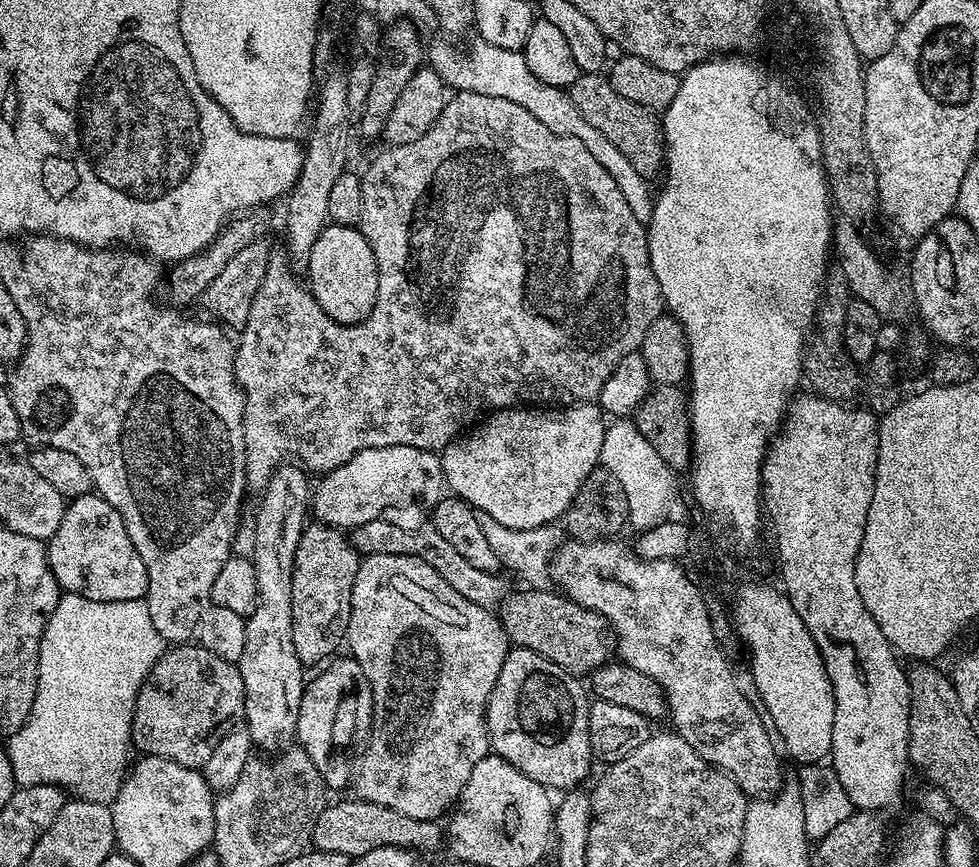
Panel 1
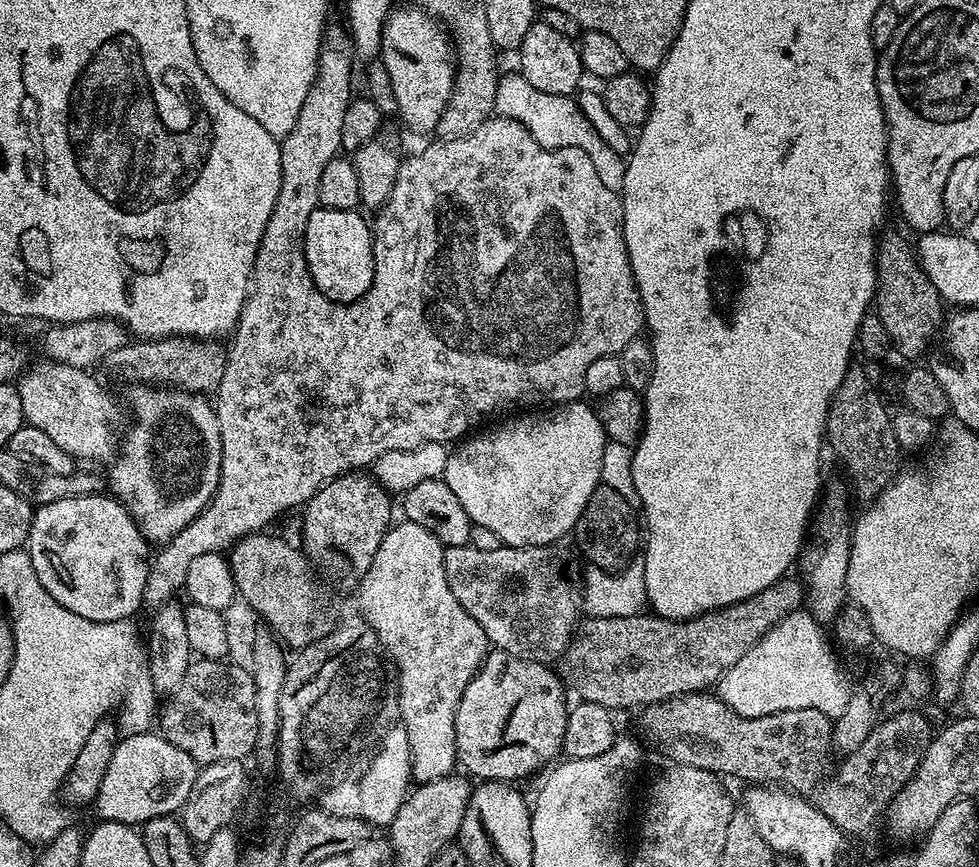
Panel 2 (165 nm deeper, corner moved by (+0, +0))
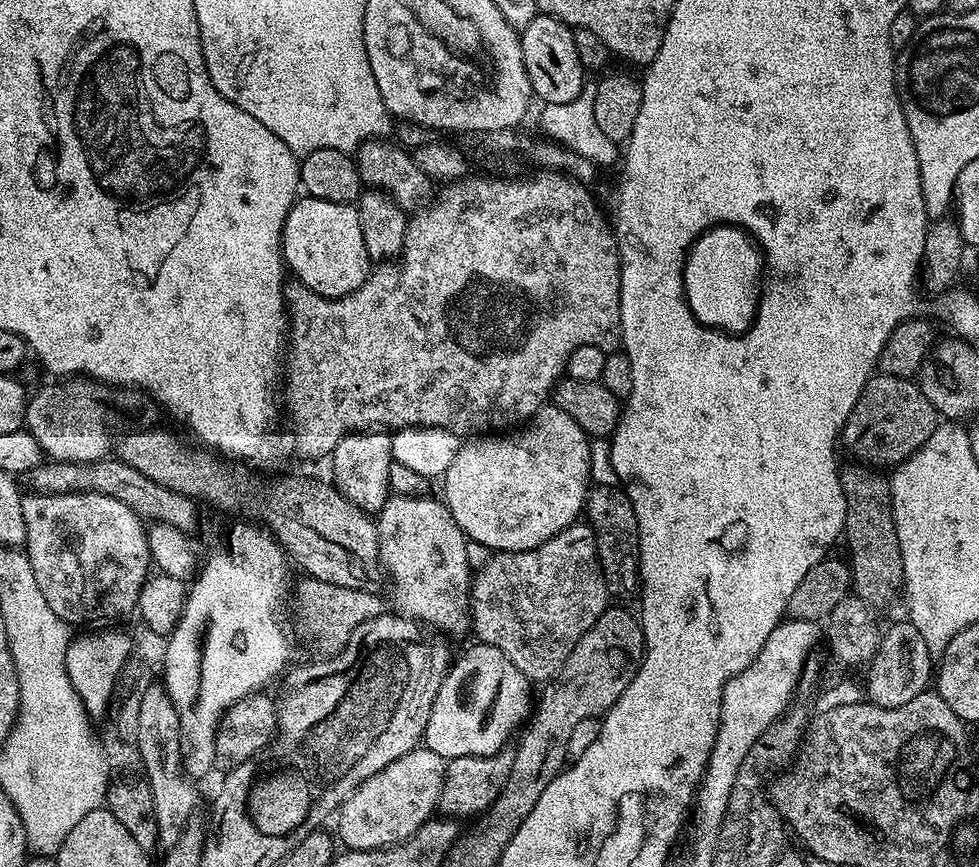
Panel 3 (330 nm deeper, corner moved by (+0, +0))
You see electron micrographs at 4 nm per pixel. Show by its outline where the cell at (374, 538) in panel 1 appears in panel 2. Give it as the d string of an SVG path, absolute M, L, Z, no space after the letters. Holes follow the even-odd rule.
M466 543L444 549L446 582L450 582L450 590L454 590L454 598L458 598L466 614L470 614L470 618L482 626L493 649L549 666L555 665L555 660L567 653L568 644L582 616L582 567L579 559L576 561L566 549L560 547L564 546L543 544L478 550L471 543Z

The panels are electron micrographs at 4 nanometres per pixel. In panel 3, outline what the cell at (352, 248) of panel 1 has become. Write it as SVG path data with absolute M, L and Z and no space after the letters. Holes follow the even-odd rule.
M305 195L293 204L284 223L284 263L299 283L314 294L336 300L364 285L370 271L366 242L362 242L359 211L351 204L326 202Z

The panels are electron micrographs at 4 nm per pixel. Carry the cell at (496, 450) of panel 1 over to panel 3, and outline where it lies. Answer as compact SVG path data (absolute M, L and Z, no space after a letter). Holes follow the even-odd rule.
M545 403L543 408L539 408L533 414L531 420L511 434L488 434L483 438L472 438L461 443L458 454L454 454L454 462L450 462L450 470L446 470L443 474L444 493L442 493L442 499L448 505L454 522L458 522L458 526L464 531L465 537L468 540L478 542L486 550L491 550L493 553L534 550L538 546L542 546L542 542L554 538L554 534L558 534L570 527L571 524L577 523L578 517L583 513L584 502L588 499L590 491L591 450L589 441L588 433L582 430L582 426L578 426L578 422L574 422L574 418L570 418L570 414L566 414L566 410L556 407L555 403Z

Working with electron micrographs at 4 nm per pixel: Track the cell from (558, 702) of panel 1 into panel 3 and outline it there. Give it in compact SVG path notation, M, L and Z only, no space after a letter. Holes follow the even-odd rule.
M479 642L473 643L473 648L468 648L460 657L451 661L448 674L445 676L442 686L438 690L438 694L434 698L434 706L430 710L430 722L426 722L426 730L424 731L423 747L429 748L434 754L438 754L445 762L454 758L462 758L463 756L493 756L499 752L505 751L509 747L508 739L515 737L521 731L522 725L525 723L526 717L529 715L530 709L534 704L534 692L532 696L533 685L530 681L517 670L511 662L506 658L506 654L502 654L502 650L498 650L498 646L490 646Z

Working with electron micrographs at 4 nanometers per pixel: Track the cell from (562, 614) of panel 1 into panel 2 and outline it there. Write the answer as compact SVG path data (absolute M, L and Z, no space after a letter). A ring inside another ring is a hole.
M785 578L754 594L754 598L746 598L713 612L703 612L692 620L667 620L655 614L641 614L630 618L585 619L577 627L566 653L572 680L580 691L579 699L594 702L609 710L617 710L616 708L634 708L638 704L657 704L671 696L711 689L719 685L726 670L730 670L730 666L734 666L734 662L738 662L738 658L742 658L742 654L746 654L746 650L750 650L754 642L761 640L791 612L801 611L805 600L803 583L796 578Z

